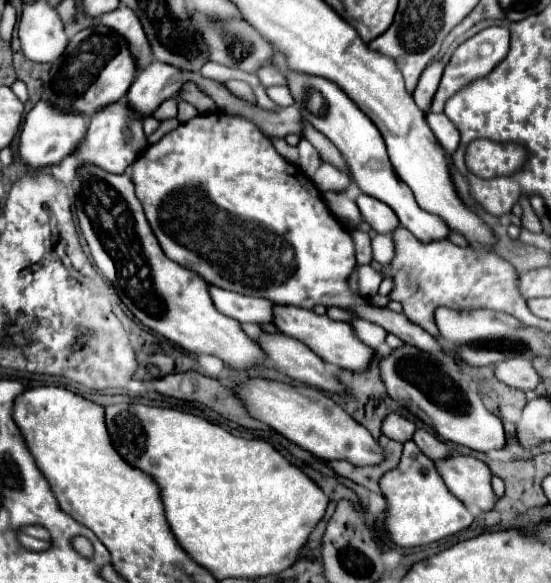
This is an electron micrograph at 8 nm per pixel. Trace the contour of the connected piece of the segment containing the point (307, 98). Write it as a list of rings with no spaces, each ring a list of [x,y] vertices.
[[[278,50],[274,56],[274,66],[280,68],[282,72],[288,72],[288,76],[292,76],[292,80],[288,80],[288,88],[294,96],[294,102],[300,106],[302,118],[308,120],[316,130],[320,130],[342,152],[344,162],[350,172],[350,180],[364,194],[388,204],[394,210],[394,214],[398,216],[398,220],[402,222],[402,226],[408,228],[418,240],[434,242],[434,240],[448,238],[448,234],[452,230],[444,224],[444,220],[422,210],[416,204],[412,190],[404,182],[398,180],[398,176],[392,170],[392,164],[388,160],[386,146],[384,146],[384,140],[382,140],[378,128],[350,98],[346,98],[346,94],[334,82],[318,78],[318,76],[308,76],[308,74],[298,74],[298,72],[288,70],[284,66],[284,54],[280,54]]]

